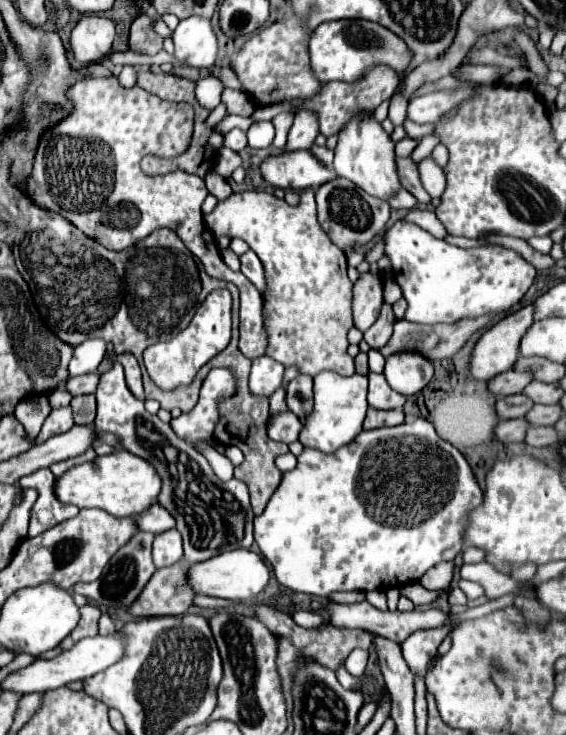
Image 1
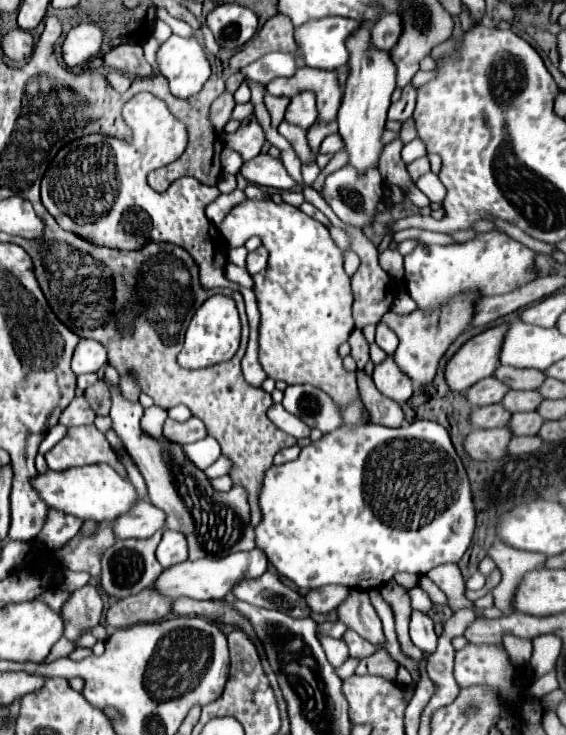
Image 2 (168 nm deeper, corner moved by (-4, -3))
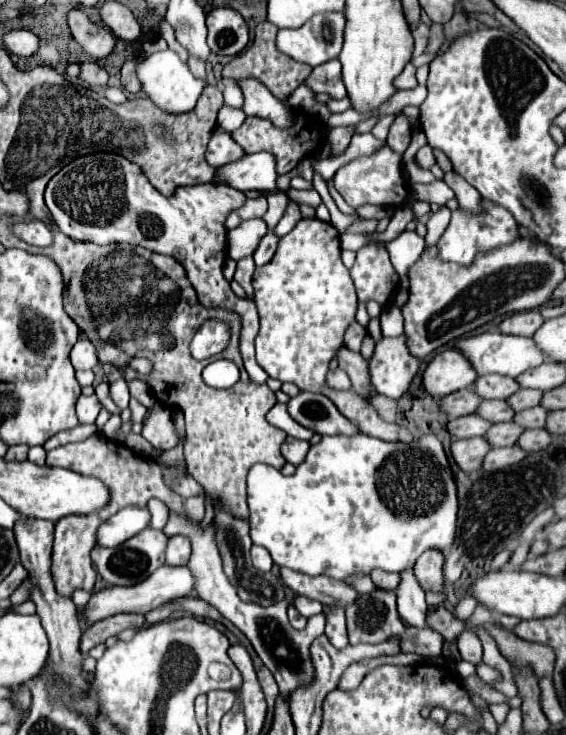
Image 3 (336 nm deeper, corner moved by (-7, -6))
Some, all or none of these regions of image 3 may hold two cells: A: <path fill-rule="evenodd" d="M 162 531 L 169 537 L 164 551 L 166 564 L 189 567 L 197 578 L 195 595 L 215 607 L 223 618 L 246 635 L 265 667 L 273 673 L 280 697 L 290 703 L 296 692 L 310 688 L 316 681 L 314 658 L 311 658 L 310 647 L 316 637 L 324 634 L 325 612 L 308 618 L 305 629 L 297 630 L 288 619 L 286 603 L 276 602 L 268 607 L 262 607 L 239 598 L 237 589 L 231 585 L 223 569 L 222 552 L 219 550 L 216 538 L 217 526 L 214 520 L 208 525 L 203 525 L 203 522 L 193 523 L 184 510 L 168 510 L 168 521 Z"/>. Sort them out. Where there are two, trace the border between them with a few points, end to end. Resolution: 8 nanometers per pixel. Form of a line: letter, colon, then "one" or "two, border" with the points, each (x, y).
A: two, border (169, 537), (179, 534), (188, 540), (190, 554), (187, 565)

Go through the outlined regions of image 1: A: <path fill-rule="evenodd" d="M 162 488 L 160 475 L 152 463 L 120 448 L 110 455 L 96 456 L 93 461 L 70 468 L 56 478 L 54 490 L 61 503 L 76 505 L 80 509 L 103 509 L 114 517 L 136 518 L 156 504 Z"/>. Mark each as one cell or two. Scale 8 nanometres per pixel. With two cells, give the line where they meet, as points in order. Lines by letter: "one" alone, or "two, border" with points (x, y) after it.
A: one

